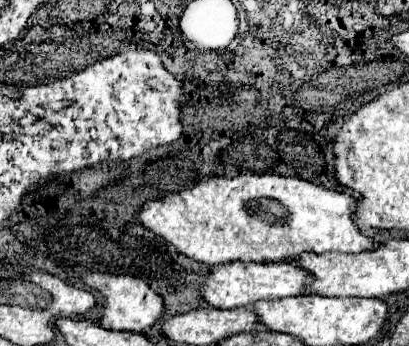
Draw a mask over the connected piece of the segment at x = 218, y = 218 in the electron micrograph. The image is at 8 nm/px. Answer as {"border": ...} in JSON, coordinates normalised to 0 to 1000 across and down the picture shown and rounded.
{"border":[[[584,503],[575,514],[499,514],[443,555],[403,561],[399,578],[359,584],[340,624],[369,671],[418,699],[443,734],[482,757],[531,769],[560,763],[560,751],[721,751],[760,723],[770,734],[804,723],[863,734],[917,723],[917,694],[883,676],[868,636],[858,630],[858,595],[868,595],[868,572],[858,561],[804,549],[736,514],[702,514],[682,503]]]}

